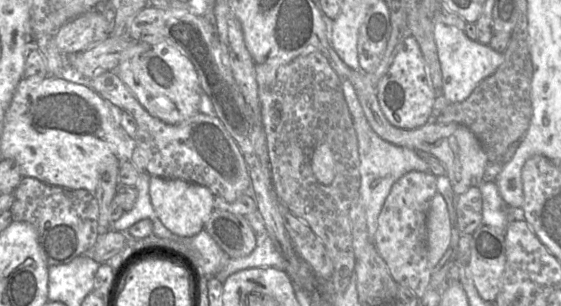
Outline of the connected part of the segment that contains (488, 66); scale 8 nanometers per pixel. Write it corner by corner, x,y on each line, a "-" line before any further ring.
434,21
433,32
442,74
441,95
449,103
461,103
482,80
497,70
504,60
504,54
489,45
470,40
464,31
441,22

